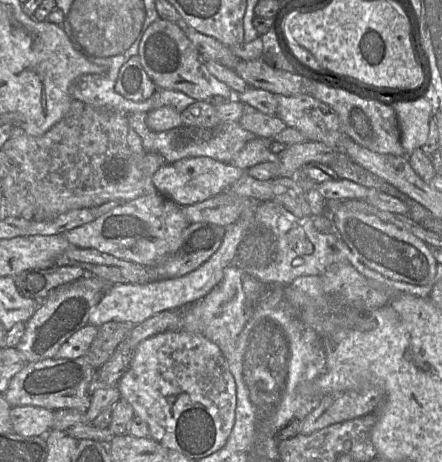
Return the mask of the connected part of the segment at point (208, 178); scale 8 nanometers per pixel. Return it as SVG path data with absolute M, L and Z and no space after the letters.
M194 157L164 165L154 174L153 184L158 193L183 207L203 202L228 190L245 174L246 170L230 164L209 157Z

